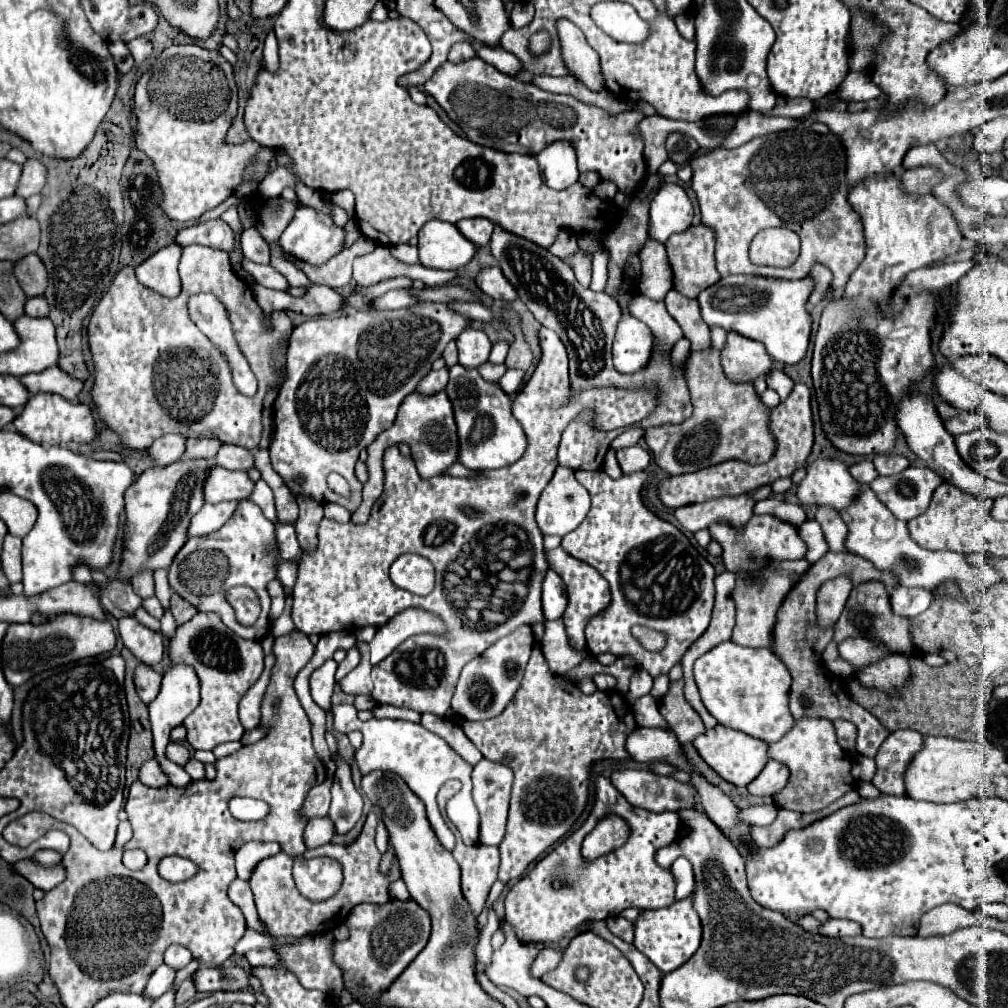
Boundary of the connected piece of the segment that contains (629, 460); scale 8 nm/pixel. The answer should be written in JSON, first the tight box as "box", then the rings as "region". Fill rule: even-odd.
{"box":[617,446,649,474],"region":[[[631,446],[631,448],[623,448],[617,450],[617,460],[619,466],[623,470],[623,474],[633,474],[639,470],[645,470],[649,466],[649,452],[643,450],[641,446]]]}

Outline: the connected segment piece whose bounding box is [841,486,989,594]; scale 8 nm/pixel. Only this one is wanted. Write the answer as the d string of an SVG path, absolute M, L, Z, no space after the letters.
M863 486L863 490L865 492L853 502L853 506L849 506L841 514L843 522L849 526L849 534L847 534L847 542L845 542L849 552L869 560L877 570L893 572L897 576L897 582L901 586L907 586L907 588L929 588L929 590L933 590L943 580L949 580L949 578L955 578L965 594L973 594L975 590L985 588L983 576L985 576L989 566L985 566L985 570L979 570L965 560L965 554L923 550L917 542L911 540L905 522L899 522L885 508L885 504L881 504L877 500L877 496L871 492L869 486Z

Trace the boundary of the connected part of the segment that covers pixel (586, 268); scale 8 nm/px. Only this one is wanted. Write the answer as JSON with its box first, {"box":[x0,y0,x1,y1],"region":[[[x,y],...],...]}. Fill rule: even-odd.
{"box":[565,248,593,286],"region":[[[577,248],[577,252],[565,260],[567,264],[571,264],[573,272],[577,274],[577,280],[579,280],[583,286],[589,286],[589,282],[591,282],[591,258],[593,258],[593,256],[591,256],[589,252]]]}

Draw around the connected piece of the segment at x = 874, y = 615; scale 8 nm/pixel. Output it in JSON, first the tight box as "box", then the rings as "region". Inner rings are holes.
{"box":[835,580,913,652],"region":[[[869,580],[865,584],[859,584],[853,588],[845,610],[839,616],[839,622],[835,624],[835,636],[841,640],[849,636],[863,636],[873,640],[883,640],[883,644],[891,652],[913,652],[913,642],[909,638],[909,618],[895,616],[889,606],[889,594],[885,592],[885,584],[879,580]]]}

